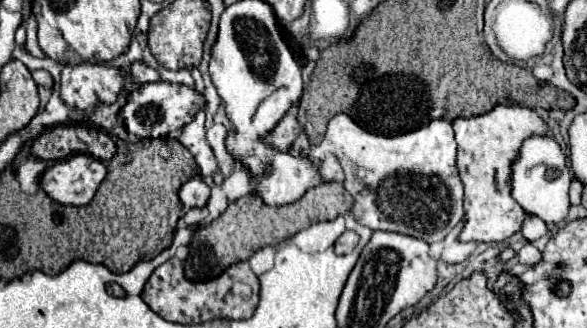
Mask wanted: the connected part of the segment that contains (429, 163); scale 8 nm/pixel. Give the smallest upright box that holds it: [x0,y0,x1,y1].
[302,114,464,244]

